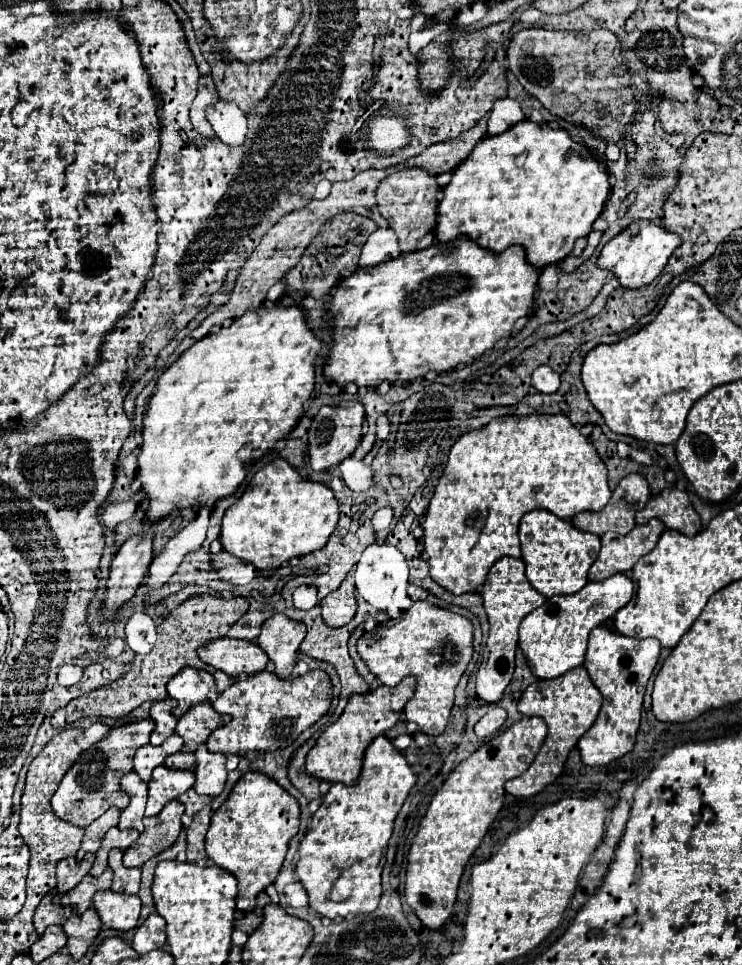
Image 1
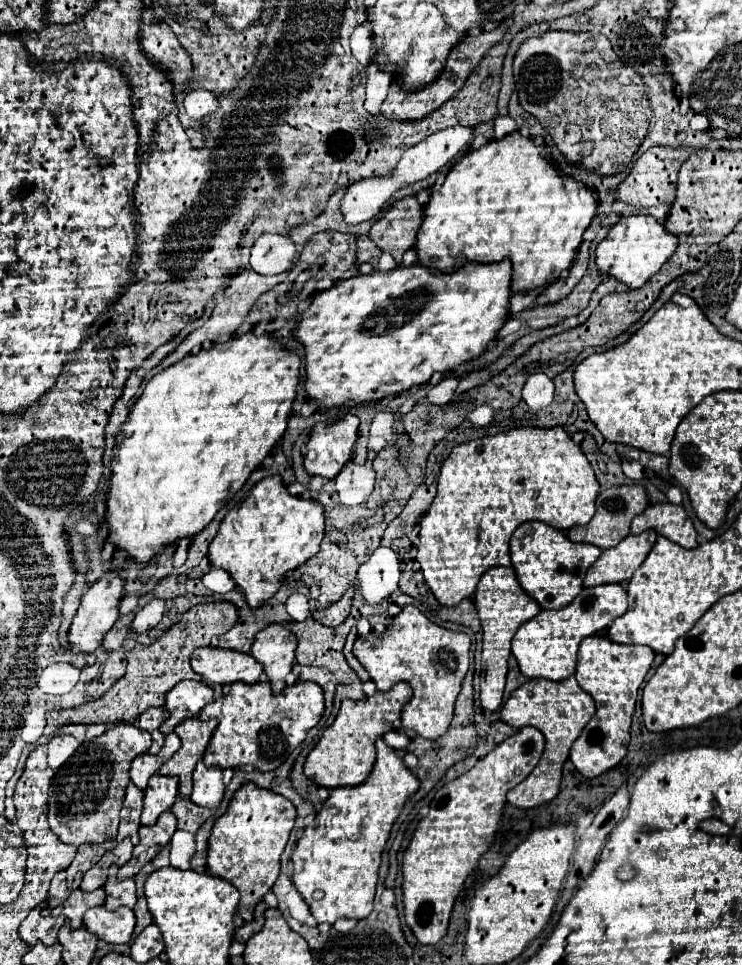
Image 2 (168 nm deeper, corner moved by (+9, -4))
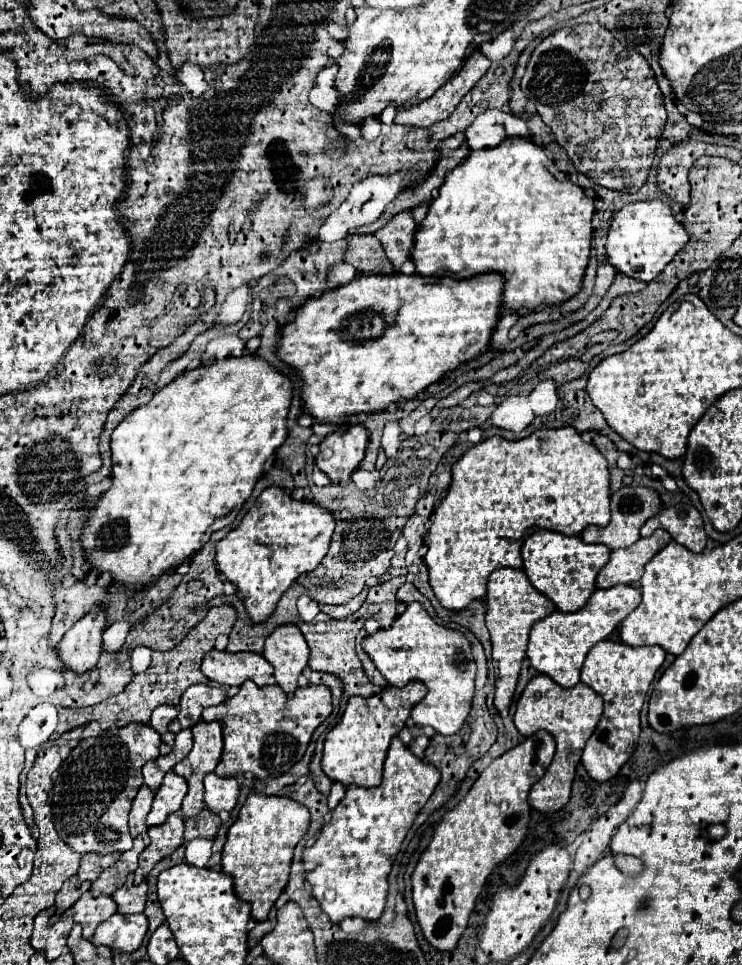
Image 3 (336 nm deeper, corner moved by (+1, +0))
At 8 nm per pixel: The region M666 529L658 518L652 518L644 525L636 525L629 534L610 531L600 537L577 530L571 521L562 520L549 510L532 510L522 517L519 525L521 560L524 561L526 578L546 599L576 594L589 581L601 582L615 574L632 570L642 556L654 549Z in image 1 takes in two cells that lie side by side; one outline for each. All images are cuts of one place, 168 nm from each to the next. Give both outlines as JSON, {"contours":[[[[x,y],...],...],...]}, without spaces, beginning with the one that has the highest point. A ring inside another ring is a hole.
{"contours":[[[[549,510],[527,512],[519,525],[521,560],[530,585],[546,599],[580,592],[588,584],[589,570],[601,550],[601,537],[577,530],[571,521],[562,520]]],[[[652,518],[644,525],[636,525],[626,535],[612,531],[603,534],[601,550],[589,570],[589,581],[601,582],[615,574],[632,570],[642,556],[654,549],[666,529],[658,518]]]]}

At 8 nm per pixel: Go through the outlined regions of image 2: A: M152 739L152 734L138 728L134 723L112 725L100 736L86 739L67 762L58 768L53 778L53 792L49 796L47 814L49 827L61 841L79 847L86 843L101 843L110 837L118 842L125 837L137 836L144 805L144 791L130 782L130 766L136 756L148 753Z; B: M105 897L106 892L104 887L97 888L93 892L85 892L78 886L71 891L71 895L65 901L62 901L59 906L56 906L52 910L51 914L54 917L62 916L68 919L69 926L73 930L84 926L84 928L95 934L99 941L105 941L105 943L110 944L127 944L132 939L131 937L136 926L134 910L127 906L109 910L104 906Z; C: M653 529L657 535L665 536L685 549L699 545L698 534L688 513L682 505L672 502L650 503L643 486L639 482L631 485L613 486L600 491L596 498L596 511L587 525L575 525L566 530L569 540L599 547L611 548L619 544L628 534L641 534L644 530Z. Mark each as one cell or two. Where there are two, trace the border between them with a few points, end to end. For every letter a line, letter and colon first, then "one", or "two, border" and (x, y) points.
A: two, border (130, 782), (124, 789), (116, 837)
B: two, border (103, 905), (90, 907), (83, 914), (83, 925)
C: two, border (650, 503), (630, 522), (630, 532)

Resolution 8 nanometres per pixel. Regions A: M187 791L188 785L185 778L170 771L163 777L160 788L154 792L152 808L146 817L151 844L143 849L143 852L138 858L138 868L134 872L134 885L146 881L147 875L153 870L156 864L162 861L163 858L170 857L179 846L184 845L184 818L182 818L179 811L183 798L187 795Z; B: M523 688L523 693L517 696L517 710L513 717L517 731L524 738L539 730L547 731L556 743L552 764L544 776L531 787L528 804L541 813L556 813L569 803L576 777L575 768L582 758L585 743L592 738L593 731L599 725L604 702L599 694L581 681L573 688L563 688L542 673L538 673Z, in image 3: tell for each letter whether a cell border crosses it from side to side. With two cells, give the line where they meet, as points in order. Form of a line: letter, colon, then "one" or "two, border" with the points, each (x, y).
A: two, border (178, 812), (172, 813), (164, 822), (148, 827)
B: one

